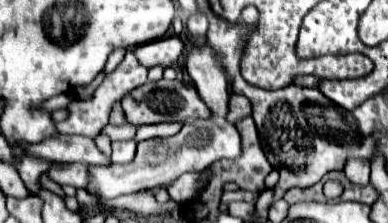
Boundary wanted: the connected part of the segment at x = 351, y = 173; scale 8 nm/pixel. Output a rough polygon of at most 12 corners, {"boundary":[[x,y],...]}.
{"boundary":[[350,160],[344,174],[354,184],[370,181],[368,160]]}

